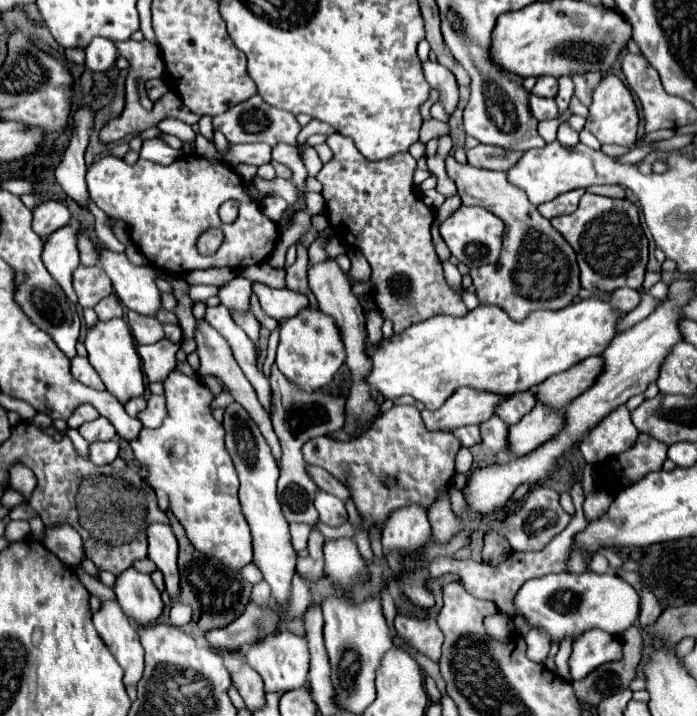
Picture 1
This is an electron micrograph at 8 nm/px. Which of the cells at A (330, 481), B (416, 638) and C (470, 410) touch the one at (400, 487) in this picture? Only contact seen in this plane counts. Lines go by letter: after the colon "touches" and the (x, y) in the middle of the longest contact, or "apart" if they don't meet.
A: touches (335, 477)
B: apart
C: touches (427, 429)

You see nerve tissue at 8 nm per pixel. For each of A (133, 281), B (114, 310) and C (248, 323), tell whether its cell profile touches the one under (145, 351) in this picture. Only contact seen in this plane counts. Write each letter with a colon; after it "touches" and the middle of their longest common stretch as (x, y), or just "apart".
A: apart
B: apart
C: apart

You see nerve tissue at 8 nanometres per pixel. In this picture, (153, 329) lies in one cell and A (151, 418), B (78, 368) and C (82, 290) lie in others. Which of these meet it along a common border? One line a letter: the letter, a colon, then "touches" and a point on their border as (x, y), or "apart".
A: apart
B: apart
C: apart

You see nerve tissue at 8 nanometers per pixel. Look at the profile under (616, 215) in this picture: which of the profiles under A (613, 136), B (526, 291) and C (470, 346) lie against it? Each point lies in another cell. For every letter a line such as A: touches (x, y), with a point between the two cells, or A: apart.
A: apart
B: touches (571, 248)
C: touches (626, 286)

